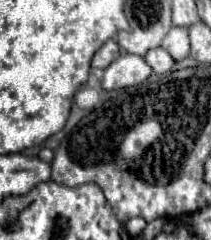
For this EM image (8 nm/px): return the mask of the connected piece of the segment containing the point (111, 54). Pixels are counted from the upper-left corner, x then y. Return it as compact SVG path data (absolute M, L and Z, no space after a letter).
M107 40L97 52L95 52L95 56L93 56L93 60L91 60L91 66L93 68L107 68L117 56L119 56L119 46L117 46L117 42L115 40Z

